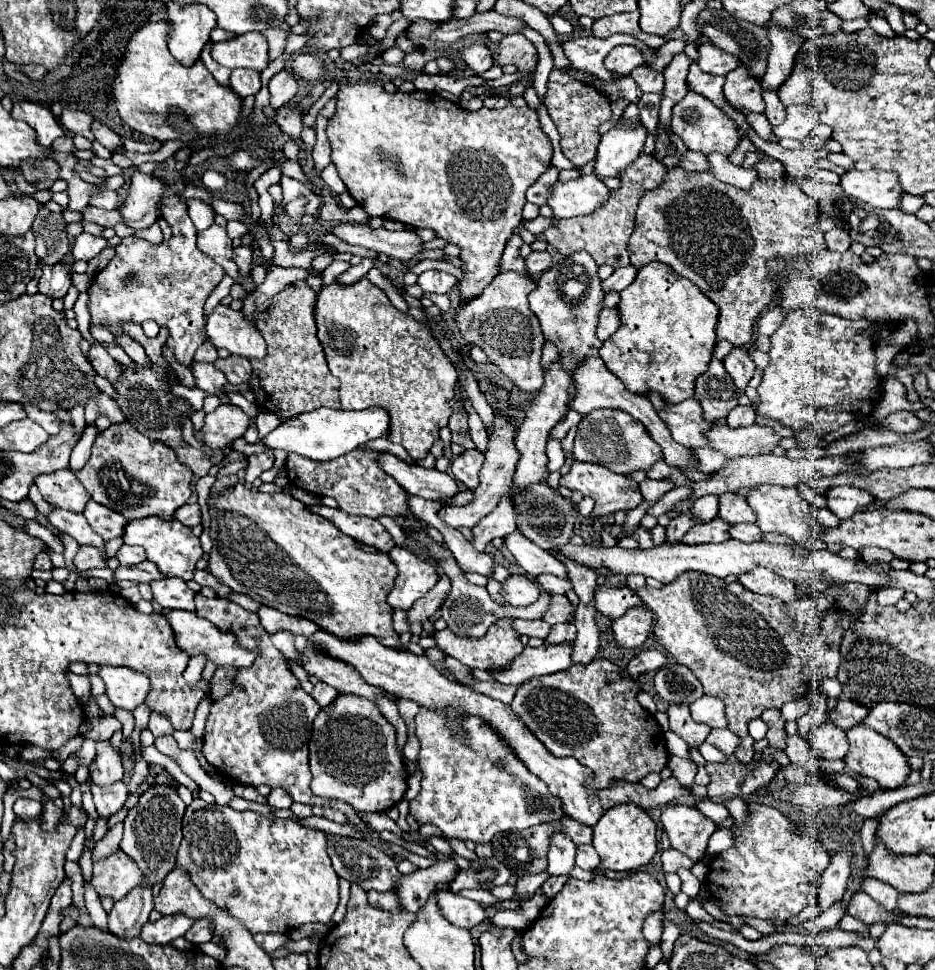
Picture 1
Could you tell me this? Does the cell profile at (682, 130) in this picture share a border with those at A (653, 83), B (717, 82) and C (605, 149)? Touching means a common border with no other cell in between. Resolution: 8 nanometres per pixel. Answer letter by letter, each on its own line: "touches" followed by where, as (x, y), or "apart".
A: apart
B: touches (717, 105)
C: apart

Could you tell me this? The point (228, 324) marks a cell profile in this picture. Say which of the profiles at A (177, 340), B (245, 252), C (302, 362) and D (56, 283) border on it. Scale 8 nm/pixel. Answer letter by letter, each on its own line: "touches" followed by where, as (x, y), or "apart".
A: touches (206, 329)
B: apart
C: touches (263, 339)
D: apart

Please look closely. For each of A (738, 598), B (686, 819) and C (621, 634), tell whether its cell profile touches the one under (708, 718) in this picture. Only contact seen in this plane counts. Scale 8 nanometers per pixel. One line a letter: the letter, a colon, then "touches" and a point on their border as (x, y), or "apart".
A: touches (723, 707)
B: apart
C: apart

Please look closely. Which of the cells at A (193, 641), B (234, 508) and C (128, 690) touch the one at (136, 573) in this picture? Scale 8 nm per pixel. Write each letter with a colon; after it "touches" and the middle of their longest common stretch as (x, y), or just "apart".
A: apart
B: apart
C: apart

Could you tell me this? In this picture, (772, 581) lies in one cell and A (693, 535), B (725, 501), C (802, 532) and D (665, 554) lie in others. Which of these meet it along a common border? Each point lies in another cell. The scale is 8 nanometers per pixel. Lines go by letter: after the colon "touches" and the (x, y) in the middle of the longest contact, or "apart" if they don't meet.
A: apart
B: apart
C: apart
D: touches (769, 570)

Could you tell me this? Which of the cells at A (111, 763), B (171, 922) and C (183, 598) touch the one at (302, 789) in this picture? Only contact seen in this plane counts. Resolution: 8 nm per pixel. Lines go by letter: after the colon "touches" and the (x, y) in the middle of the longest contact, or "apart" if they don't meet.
A: apart
B: apart
C: touches (194, 602)

